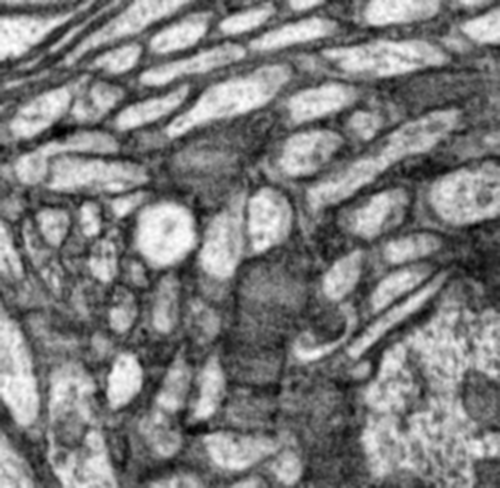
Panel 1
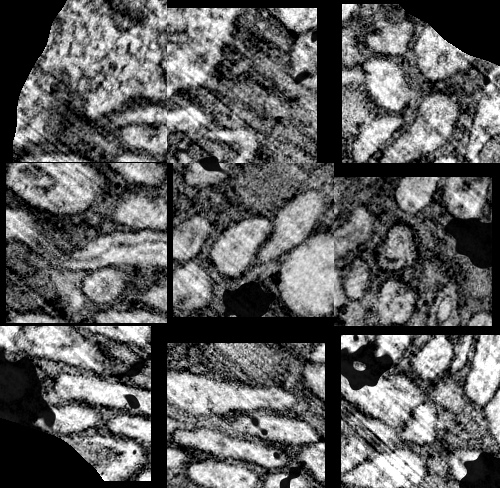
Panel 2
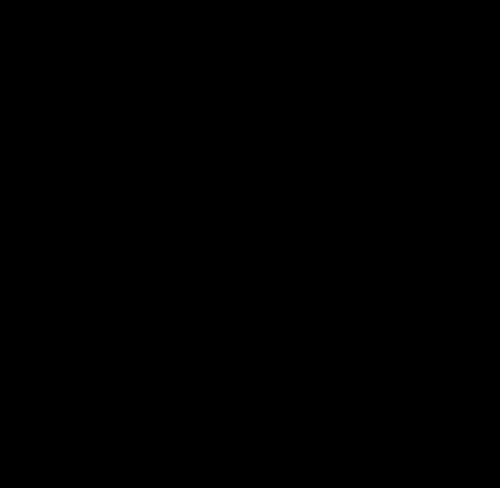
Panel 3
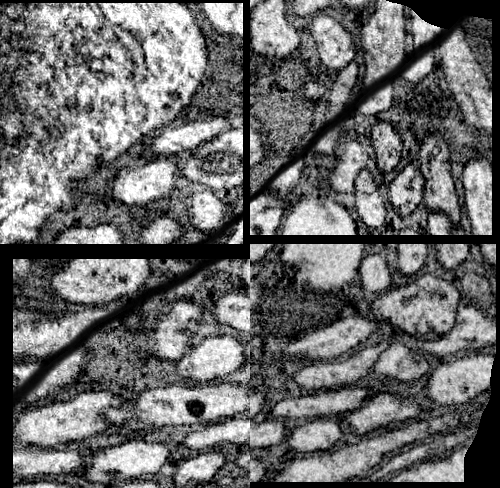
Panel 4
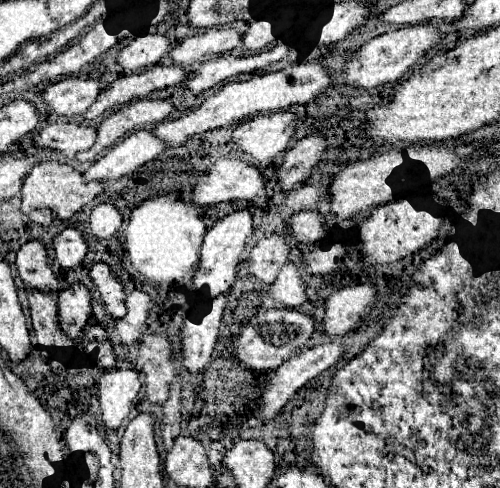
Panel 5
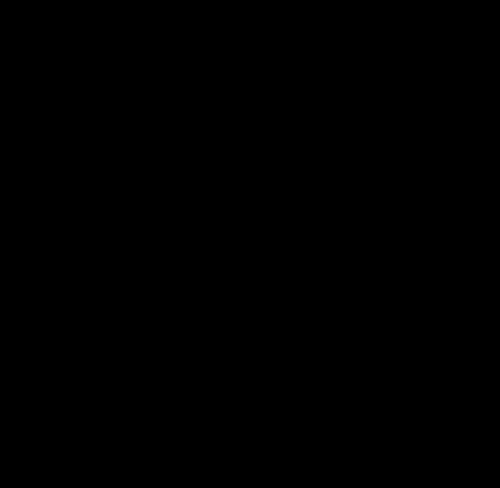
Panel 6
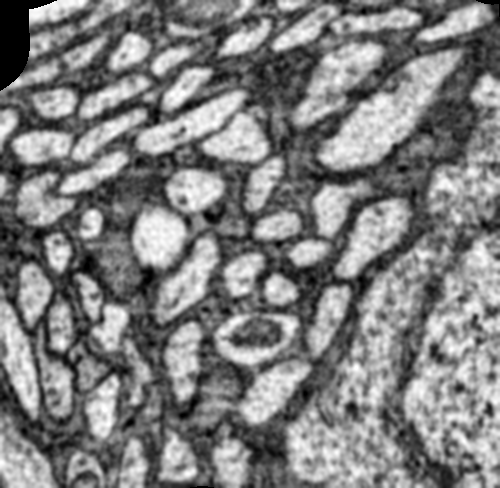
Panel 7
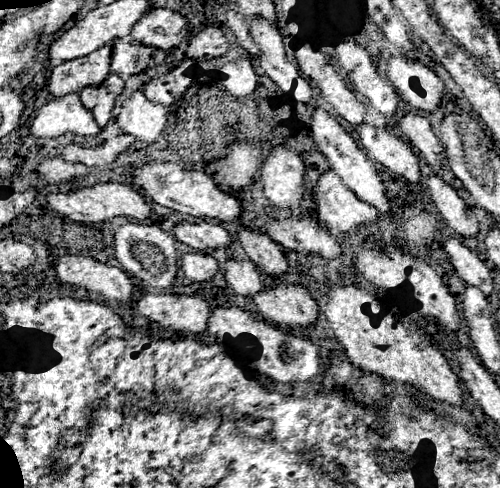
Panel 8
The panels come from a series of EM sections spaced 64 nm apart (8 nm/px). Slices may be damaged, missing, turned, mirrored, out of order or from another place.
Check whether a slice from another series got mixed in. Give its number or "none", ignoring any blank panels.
none

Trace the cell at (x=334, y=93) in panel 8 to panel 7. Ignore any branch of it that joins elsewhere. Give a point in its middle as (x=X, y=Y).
(x=108, y=131)

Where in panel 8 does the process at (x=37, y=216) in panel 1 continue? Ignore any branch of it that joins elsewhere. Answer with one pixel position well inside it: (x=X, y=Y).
(x=159, y=27)

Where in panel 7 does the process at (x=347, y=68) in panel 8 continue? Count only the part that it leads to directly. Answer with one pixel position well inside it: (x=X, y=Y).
(x=94, y=105)

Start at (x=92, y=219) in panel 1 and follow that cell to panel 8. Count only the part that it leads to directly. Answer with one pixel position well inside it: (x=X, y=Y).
(x=208, y=42)

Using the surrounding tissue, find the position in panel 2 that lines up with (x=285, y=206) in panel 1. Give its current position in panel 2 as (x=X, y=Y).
(x=207, y=251)

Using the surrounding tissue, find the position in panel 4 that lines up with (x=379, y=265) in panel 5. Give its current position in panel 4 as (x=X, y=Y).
(x=124, y=219)

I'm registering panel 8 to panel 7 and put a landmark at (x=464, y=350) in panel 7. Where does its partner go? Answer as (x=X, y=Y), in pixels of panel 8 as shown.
(x=162, y=477)

